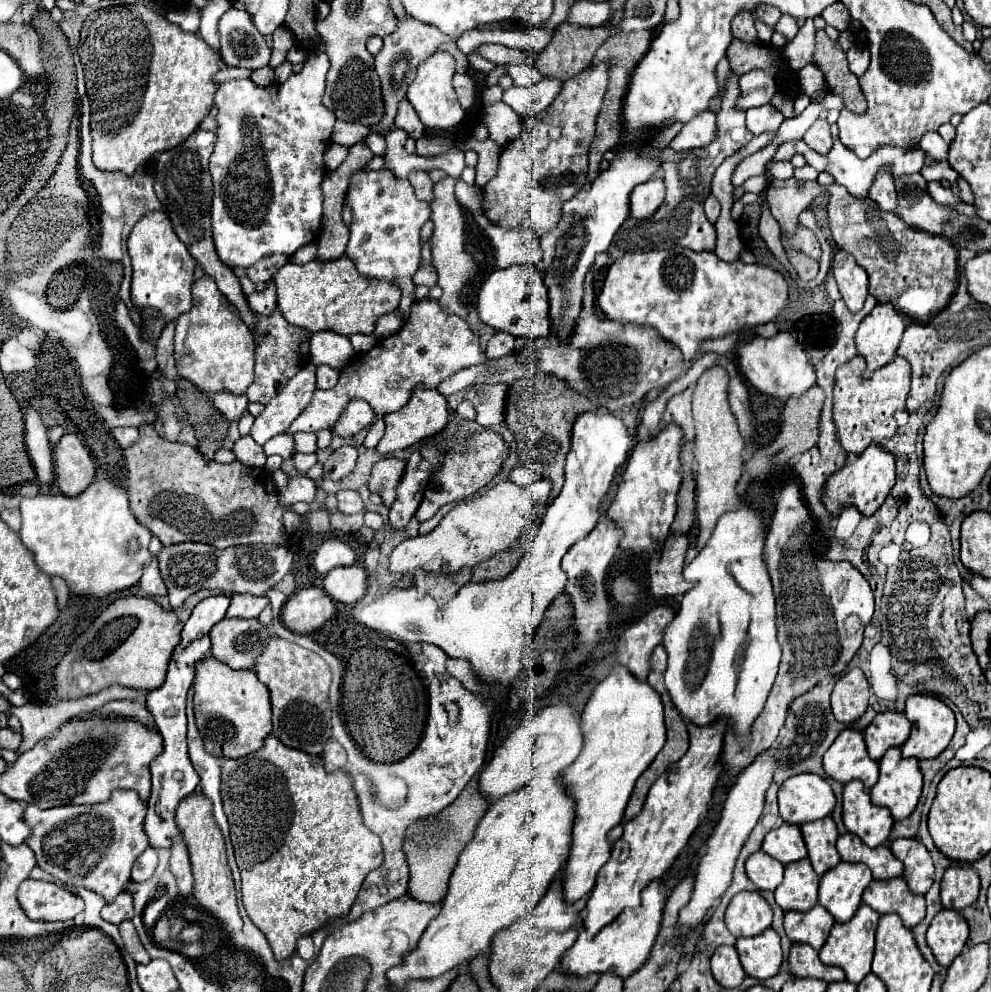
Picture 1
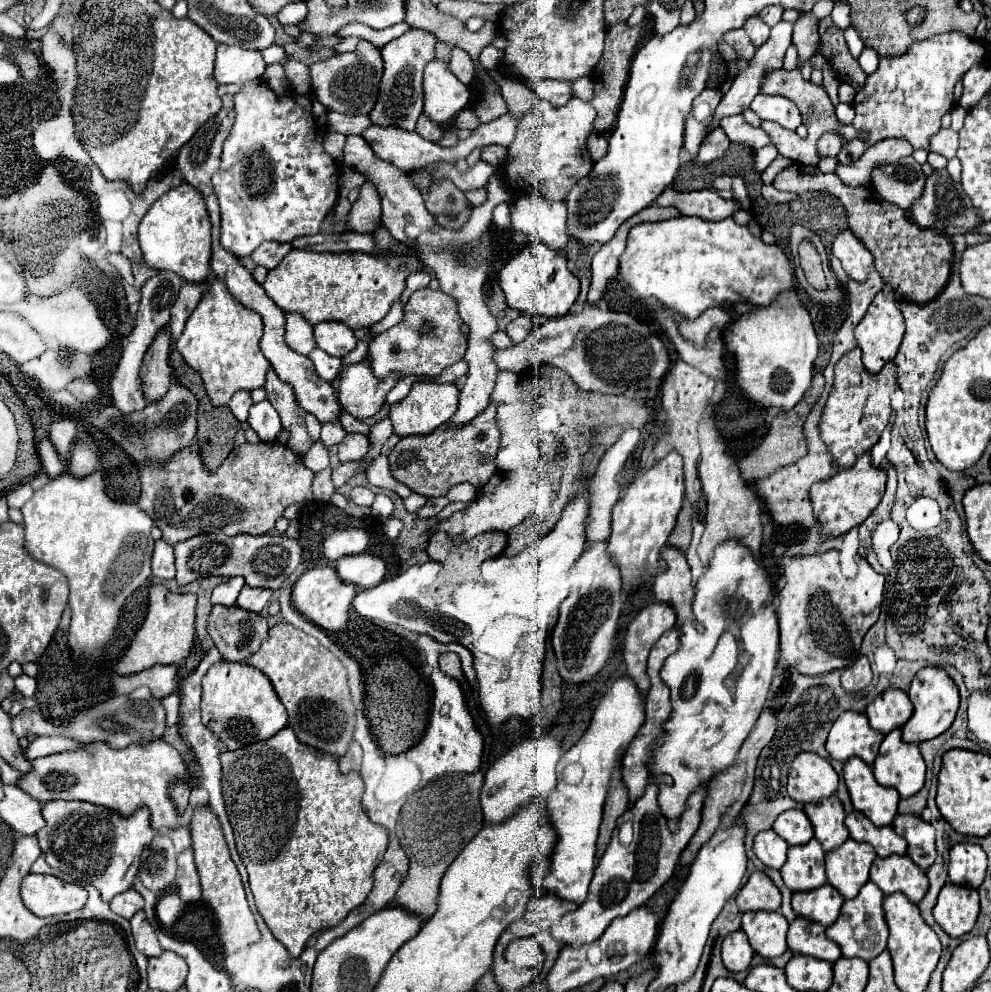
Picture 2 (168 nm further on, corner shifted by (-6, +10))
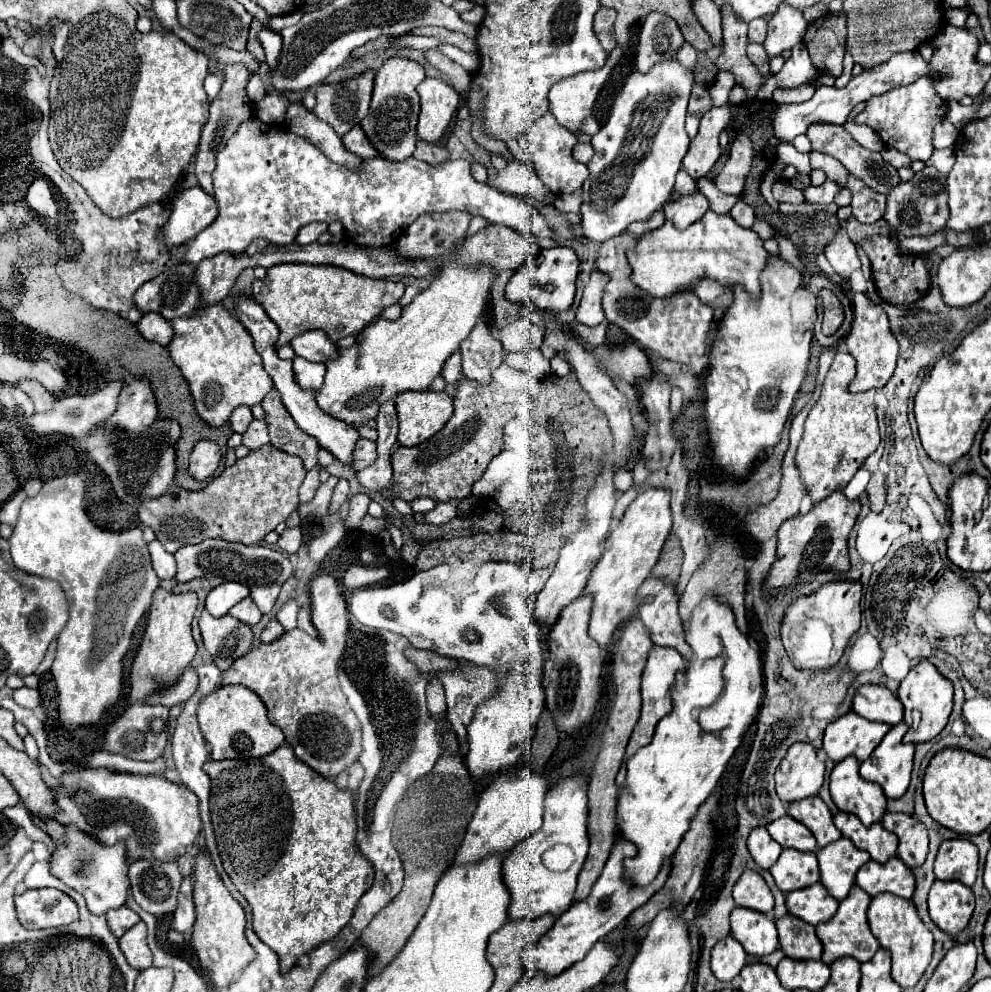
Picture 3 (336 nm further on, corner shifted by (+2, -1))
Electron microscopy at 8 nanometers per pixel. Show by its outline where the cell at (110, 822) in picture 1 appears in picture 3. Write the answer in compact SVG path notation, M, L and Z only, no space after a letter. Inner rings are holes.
M64 826L64 842L54 842L54 852L50 858L50 872L66 886L76 888L92 914L106 914L112 908L118 908L126 902L128 896L128 862L124 862L124 842L116 842L116 846L100 846L96 838L88 838L88 834L80 834L76 826Z

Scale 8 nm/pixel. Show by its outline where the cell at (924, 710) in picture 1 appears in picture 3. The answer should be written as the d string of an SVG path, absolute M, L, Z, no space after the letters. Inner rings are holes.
M922 660L918 666L914 666L910 674L902 680L898 690L898 700L904 704L904 722L908 724L904 742L920 744L938 736L950 718L952 694L954 694L952 682L946 680L928 660Z

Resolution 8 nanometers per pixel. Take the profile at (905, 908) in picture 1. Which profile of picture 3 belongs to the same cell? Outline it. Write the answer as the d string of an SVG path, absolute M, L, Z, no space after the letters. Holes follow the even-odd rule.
M890 858L886 864L878 864L874 860L866 862L856 874L856 884L870 896L890 892L904 900L912 898L916 886L912 870L906 868L900 858Z

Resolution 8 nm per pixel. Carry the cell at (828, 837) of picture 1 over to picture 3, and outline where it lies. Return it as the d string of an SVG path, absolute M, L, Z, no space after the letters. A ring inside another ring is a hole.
M818 796L788 804L788 816L802 822L814 834L818 848L824 848L842 836L832 822L832 812Z

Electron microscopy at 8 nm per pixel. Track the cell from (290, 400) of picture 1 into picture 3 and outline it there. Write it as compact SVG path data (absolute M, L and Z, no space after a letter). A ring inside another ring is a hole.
M254 418L250 422L250 426L248 426L248 430L242 434L242 444L248 446L250 450L258 450L260 446L264 446L268 442L270 440L268 440L268 426L266 426L266 422Z

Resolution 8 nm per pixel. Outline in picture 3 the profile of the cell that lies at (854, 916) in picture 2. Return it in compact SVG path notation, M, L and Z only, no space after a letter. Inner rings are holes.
M854 886L850 890L848 898L844 902L840 902L840 908L834 914L834 918L830 922L824 922L824 924L816 926L816 936L820 938L820 942L824 946L824 954L822 954L824 964L832 964L832 962L836 962L840 958L848 958L848 956L856 958L858 962L868 962L878 952L880 944L874 938L874 934L870 932L868 918L866 918L870 902L872 902L872 898L862 888Z

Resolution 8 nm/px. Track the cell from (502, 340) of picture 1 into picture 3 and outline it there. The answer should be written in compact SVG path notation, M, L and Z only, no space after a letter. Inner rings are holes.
M520 318L498 332L504 350L534 350L544 342L544 330L528 318Z

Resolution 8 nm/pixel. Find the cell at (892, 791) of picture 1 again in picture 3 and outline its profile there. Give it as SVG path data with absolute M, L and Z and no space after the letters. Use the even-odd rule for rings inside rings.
M904 722L894 726L860 766L860 776L880 784L886 798L902 798L910 784L914 744L902 744L906 730L908 726Z

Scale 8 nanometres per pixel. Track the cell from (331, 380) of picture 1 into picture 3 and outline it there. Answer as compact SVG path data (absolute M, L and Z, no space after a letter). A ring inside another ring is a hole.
M296 356L294 358L294 374L296 374L296 380L302 388L320 390L320 386L324 384L326 366L322 362L310 362L310 360Z

